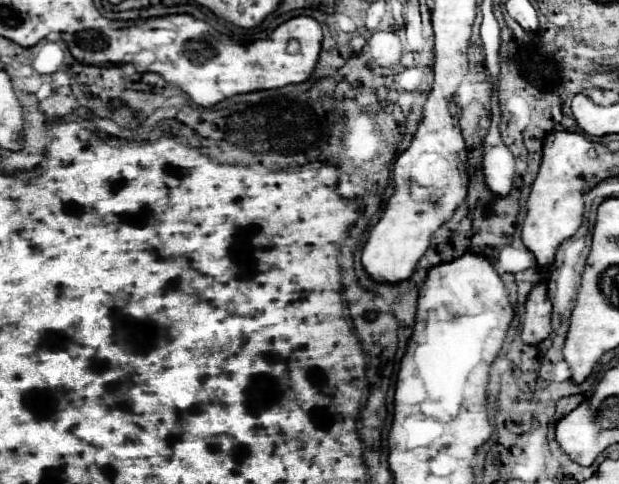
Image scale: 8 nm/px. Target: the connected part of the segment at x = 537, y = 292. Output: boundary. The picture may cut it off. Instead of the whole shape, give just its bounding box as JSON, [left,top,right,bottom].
[523,286,551,344]

